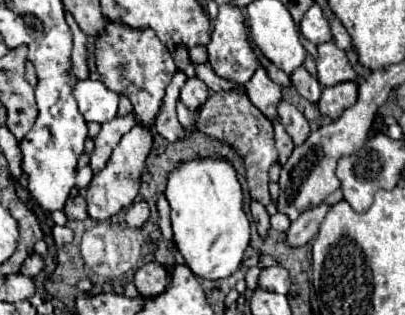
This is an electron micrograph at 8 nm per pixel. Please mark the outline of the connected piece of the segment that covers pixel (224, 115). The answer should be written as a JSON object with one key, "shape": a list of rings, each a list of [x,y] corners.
{"shape":[[[229,89],[229,91],[217,91],[211,93],[207,103],[199,109],[197,115],[197,129],[203,135],[209,135],[217,141],[223,141],[231,145],[239,157],[243,157],[243,169],[249,193],[255,201],[269,205],[271,195],[267,189],[269,183],[269,167],[277,161],[275,151],[275,139],[273,139],[273,123],[249,101],[247,93],[243,89]]]}

